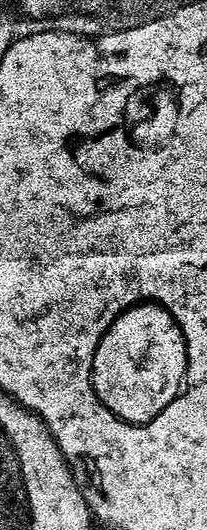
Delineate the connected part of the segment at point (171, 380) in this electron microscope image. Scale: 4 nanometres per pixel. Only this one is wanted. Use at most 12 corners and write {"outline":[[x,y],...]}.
{"outline":[[157,295],[125,303],[99,357],[130,355],[126,391],[89,395],[121,427],[153,427],[189,395],[189,335]]}

